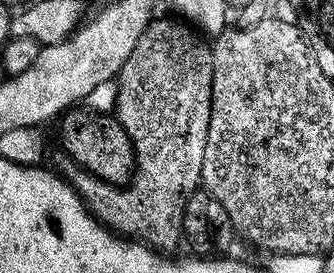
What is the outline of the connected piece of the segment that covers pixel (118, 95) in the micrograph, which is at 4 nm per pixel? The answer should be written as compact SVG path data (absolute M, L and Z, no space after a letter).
M156 16L141 31L137 47L125 59L115 87L114 116L127 133L135 152L135 169L130 182L125 185L110 185L78 167L65 173L71 186L79 192L79 198L87 204L88 211L106 225L113 233L150 245L156 251L171 251L184 240L183 216L189 195L200 188L203 176L201 167L205 163L205 143L209 135L211 114L211 84L213 83L213 59L211 45L190 24L171 17Z

